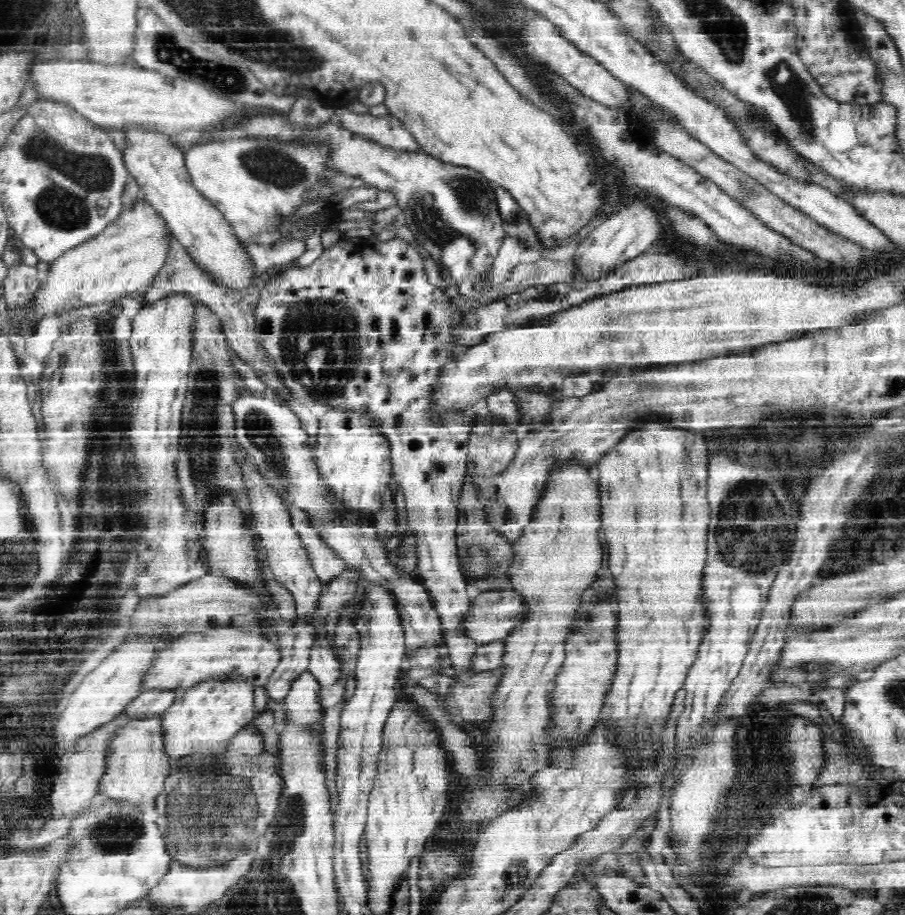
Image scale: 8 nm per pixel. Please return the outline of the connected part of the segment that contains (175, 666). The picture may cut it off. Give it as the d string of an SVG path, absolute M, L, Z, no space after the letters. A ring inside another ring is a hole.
M226 626L208 628L204 632L188 632L170 638L154 650L150 666L144 676L139 674L138 686L142 692L166 690L181 697L193 686L210 681L246 681L251 687L264 686L279 664L279 648L266 642L266 637L240 632Z

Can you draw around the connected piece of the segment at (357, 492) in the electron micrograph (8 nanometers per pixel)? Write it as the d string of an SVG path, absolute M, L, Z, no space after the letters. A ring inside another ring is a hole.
M329 407L319 420L316 442L310 446L310 458L314 461L318 481L322 483L322 498L326 500L329 511L323 518L313 518L313 515L306 511L310 528L322 530L338 518L342 520L344 516L358 521L360 525L374 524L376 515L384 508L388 495L387 486L392 476L389 456L390 447L378 431L366 424L366 417Z

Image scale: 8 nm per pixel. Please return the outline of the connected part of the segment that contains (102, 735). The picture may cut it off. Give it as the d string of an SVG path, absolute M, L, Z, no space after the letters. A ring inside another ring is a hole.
M126 715L118 716L110 724L104 725L102 728L81 738L78 746L76 746L78 750L74 750L70 754L64 754L65 758L70 758L68 759L70 772L66 772L66 774L62 774L60 778L58 777L54 780L54 788L50 792L52 818L72 818L88 808L90 800L96 795L98 780L102 776L103 751L106 748L106 738L110 738L110 730L114 730L119 723L123 723L126 720Z

